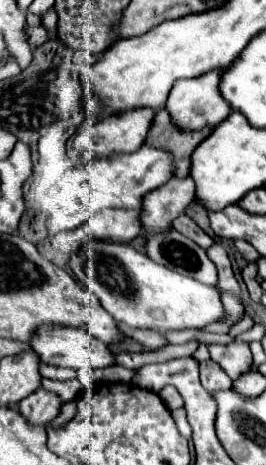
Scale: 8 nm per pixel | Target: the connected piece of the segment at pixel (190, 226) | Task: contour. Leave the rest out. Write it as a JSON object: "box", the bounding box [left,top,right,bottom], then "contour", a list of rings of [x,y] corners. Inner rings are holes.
{"box":[174,214,214,250],"contour":[[[182,214],[182,216],[174,222],[174,228],[176,228],[180,234],[184,234],[186,238],[190,238],[192,242],[196,242],[198,246],[202,246],[204,250],[214,244],[212,236],[208,236],[194,220],[190,220],[186,214]]]}

